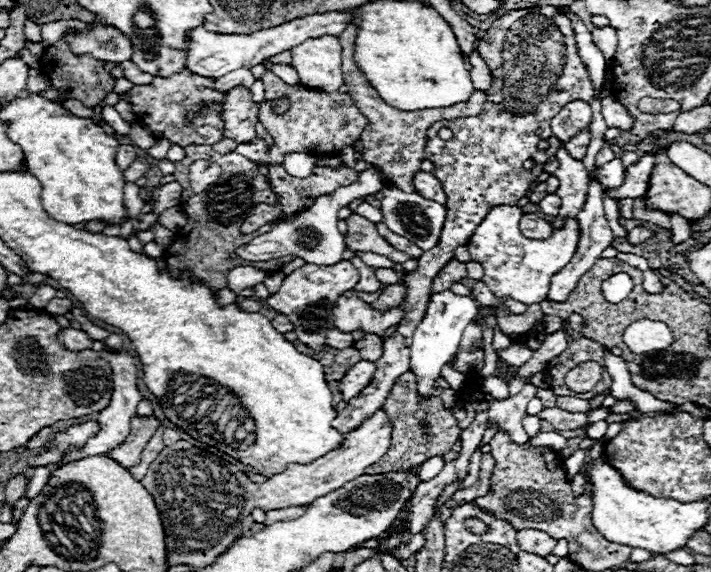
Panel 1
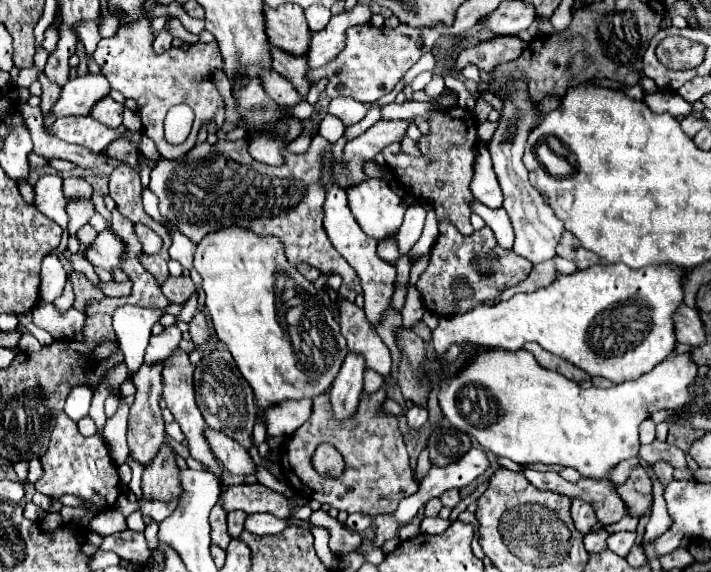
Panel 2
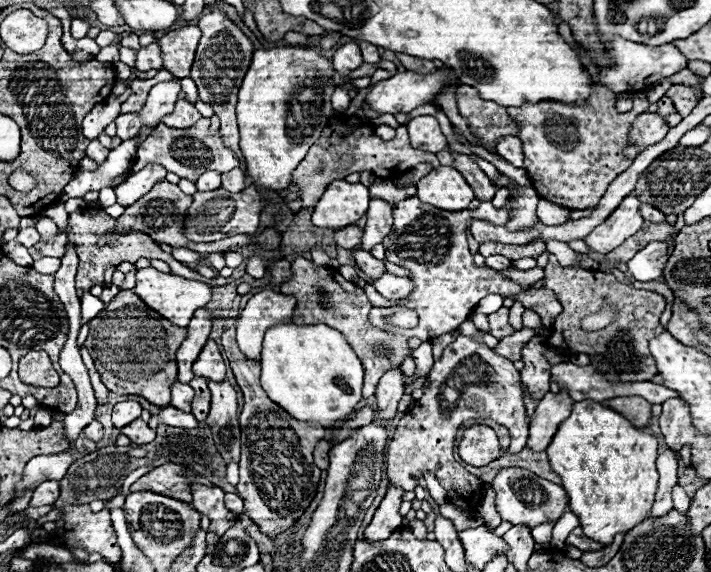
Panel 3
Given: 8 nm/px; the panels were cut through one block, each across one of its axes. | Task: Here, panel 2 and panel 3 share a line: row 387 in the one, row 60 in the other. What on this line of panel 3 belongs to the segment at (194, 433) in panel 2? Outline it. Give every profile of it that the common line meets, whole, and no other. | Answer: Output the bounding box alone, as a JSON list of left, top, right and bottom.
[158,26,202,78]

